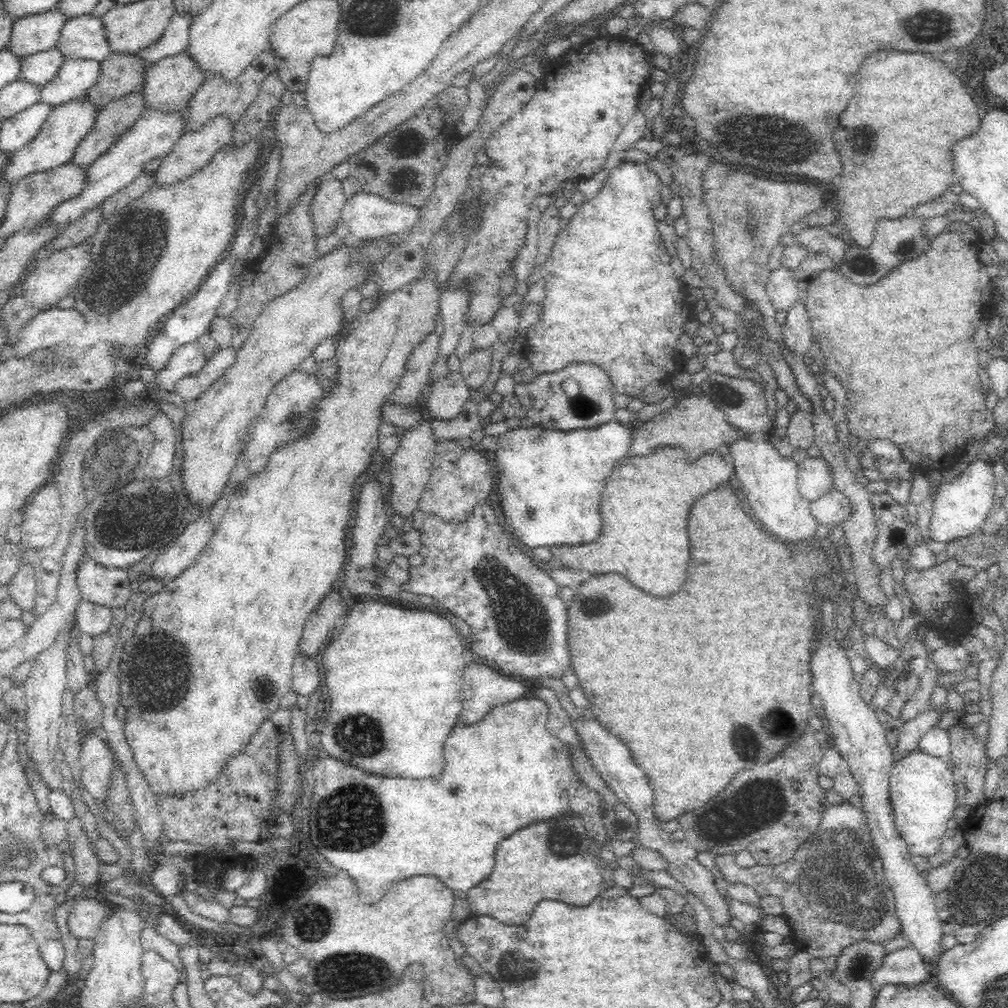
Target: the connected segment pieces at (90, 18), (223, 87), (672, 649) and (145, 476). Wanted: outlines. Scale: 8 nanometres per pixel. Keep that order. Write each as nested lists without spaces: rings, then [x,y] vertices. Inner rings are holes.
[[[94,11],[80,13],[80,16],[69,18],[62,34],[60,34],[57,46],[66,53],[66,58],[96,57],[102,61],[112,52],[108,33],[106,33],[106,25],[104,25],[104,17],[100,13],[94,13]]]
[[[270,46],[260,52],[246,70],[238,76],[230,79],[226,73],[209,74],[188,102],[190,110],[188,130],[199,127],[206,119],[216,116],[218,113],[228,113],[234,122],[238,122],[244,111],[254,102],[265,79],[274,73],[276,73],[276,57],[274,56],[274,49]]]
[[[722,484],[719,487],[716,487],[714,490],[707,492],[702,496],[702,498],[696,499],[696,504],[694,504],[694,508],[692,508],[692,516],[690,516],[690,526],[688,526],[688,532],[690,532],[690,540],[692,540],[692,560],[690,560],[690,566],[688,566],[688,572],[686,572],[686,582],[684,582],[684,586],[676,592],[676,594],[672,594],[672,596],[668,596],[668,598],[656,598],[656,596],[650,596],[650,594],[646,594],[646,592],[642,592],[640,588],[636,588],[630,580],[626,580],[624,576],[620,576],[620,574],[599,574],[599,575],[591,575],[588,579],[584,579],[584,581],[578,586],[576,589],[576,593],[573,599],[568,603],[572,604],[570,608],[572,608],[572,614],[568,614],[568,625],[572,626],[572,630],[568,630],[568,646],[570,650],[570,656],[572,659],[572,667],[574,674],[578,674],[578,680],[580,680],[580,684],[578,686],[582,687],[586,697],[590,700],[590,704],[592,704],[592,712],[594,712],[594,716],[596,716],[596,720],[600,722],[600,724],[604,724],[604,728],[608,728],[614,736],[618,736],[628,748],[630,748],[630,752],[632,752],[632,756],[634,756],[634,760],[636,760],[636,764],[642,768],[646,779],[648,779],[648,788],[652,791],[652,795],[654,798],[653,804],[653,814],[658,821],[669,821],[675,819],[676,817],[685,814],[686,812],[690,812],[690,810],[694,810],[700,806],[700,804],[704,804],[721,792],[721,790],[728,784],[728,782],[732,781],[734,778],[734,774],[738,772],[738,770],[752,770],[756,766],[760,764],[768,763],[772,759],[775,758],[781,751],[784,751],[786,748],[791,748],[794,745],[792,740],[776,740],[776,738],[796,738],[796,736],[802,737],[806,728],[808,728],[808,719],[810,717],[810,700],[812,700],[812,660],[814,660],[814,656],[816,656],[816,652],[820,650],[820,644],[826,640],[826,634],[828,634],[828,620],[824,618],[824,622],[822,621],[822,628],[818,626],[816,628],[816,618],[818,620],[822,620],[822,612],[824,612],[824,616],[826,616],[826,608],[828,608],[828,604],[834,604],[838,607],[836,603],[836,594],[834,590],[836,590],[836,580],[832,578],[832,574],[834,574],[834,568],[832,567],[830,556],[828,552],[819,546],[816,542],[816,539],[811,539],[806,542],[794,542],[794,544],[784,544],[784,542],[780,542],[780,540],[774,540],[772,536],[768,536],[766,532],[762,532],[754,522],[752,522],[752,518],[748,518],[746,516],[746,512],[750,512],[747,509],[747,506],[742,504],[742,501],[738,498],[738,496],[732,491],[732,485],[730,484]],[[776,718],[782,718],[784,720],[784,724],[780,726],[780,728],[752,728],[752,726],[778,726],[778,722],[776,722]]]
[[[164,413],[156,416],[156,419],[147,426],[150,426],[150,429],[154,431],[155,440],[150,452],[147,453],[145,465],[139,469],[136,476],[144,482],[150,482],[150,480],[166,481],[175,454],[175,432],[168,416]]]

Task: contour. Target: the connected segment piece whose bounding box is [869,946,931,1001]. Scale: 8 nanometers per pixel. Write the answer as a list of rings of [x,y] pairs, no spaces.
[[[907,946],[891,953],[873,968],[869,978],[871,1000],[878,998],[880,990],[888,984],[894,987],[920,987],[922,982],[929,980],[930,963],[914,946]]]

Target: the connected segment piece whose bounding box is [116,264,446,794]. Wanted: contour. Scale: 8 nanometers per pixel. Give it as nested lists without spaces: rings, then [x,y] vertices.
[[[426,264],[420,276],[416,279],[412,279],[412,282],[408,282],[408,284],[404,284],[404,286],[400,286],[400,288],[392,290],[392,292],[381,293],[381,295],[376,299],[375,305],[372,308],[360,308],[356,311],[356,314],[350,318],[350,320],[346,320],[346,318],[344,318],[341,328],[342,330],[339,330],[337,334],[332,337],[335,344],[334,356],[332,359],[333,364],[335,364],[336,376],[334,380],[329,382],[328,388],[324,391],[326,394],[323,392],[323,395],[320,396],[320,398],[316,398],[316,400],[312,400],[312,402],[310,402],[310,406],[308,406],[308,410],[310,412],[310,422],[308,422],[308,428],[303,430],[299,435],[296,435],[292,440],[286,440],[286,442],[282,442],[282,444],[277,444],[276,448],[273,448],[273,451],[268,455],[268,458],[265,460],[265,465],[260,469],[260,472],[254,472],[254,474],[250,474],[250,476],[248,476],[248,478],[246,478],[242,484],[238,483],[238,490],[234,490],[234,496],[228,500],[228,508],[226,508],[226,512],[224,512],[222,520],[220,520],[219,524],[214,528],[214,534],[212,534],[210,537],[208,544],[201,548],[201,551],[196,555],[193,563],[186,568],[186,570],[184,570],[184,572],[182,572],[177,579],[174,579],[172,582],[166,584],[162,588],[162,592],[158,592],[156,596],[152,596],[150,600],[146,600],[146,604],[144,604],[144,614],[142,616],[142,620],[140,620],[140,624],[138,624],[138,628],[136,628],[136,632],[134,632],[134,638],[132,638],[132,640],[126,644],[124,654],[118,659],[119,665],[118,669],[116,670],[116,675],[120,685],[121,704],[126,708],[127,712],[127,718],[124,720],[125,734],[128,738],[129,746],[132,748],[132,751],[136,756],[137,764],[144,772],[147,780],[151,783],[154,794],[159,793],[160,791],[177,791],[178,789],[183,791],[184,789],[202,788],[202,786],[206,786],[206,784],[212,782],[213,778],[216,778],[216,776],[220,774],[220,770],[222,770],[222,766],[224,766],[226,758],[228,758],[230,754],[238,752],[238,750],[240,750],[240,748],[242,748],[242,746],[244,746],[244,744],[250,740],[250,737],[252,737],[252,734],[256,732],[256,729],[258,726],[260,726],[260,723],[264,722],[266,719],[270,719],[272,713],[276,712],[276,710],[282,707],[281,701],[290,692],[289,684],[291,681],[291,672],[294,662],[298,656],[297,646],[304,625],[306,624],[308,617],[314,612],[314,610],[316,610],[318,604],[320,604],[320,602],[322,602],[322,600],[324,600],[324,598],[326,598],[326,596],[328,596],[332,590],[335,590],[334,584],[336,584],[336,580],[340,578],[340,572],[344,572],[346,569],[344,564],[348,563],[349,559],[349,550],[345,548],[346,530],[348,530],[348,520],[352,518],[352,510],[354,510],[353,502],[354,498],[356,498],[356,496],[354,496],[354,494],[356,494],[356,488],[354,486],[359,487],[358,492],[360,492],[360,484],[364,482],[364,476],[366,476],[368,468],[370,468],[370,464],[372,464],[374,450],[378,449],[378,438],[381,436],[380,424],[382,424],[384,421],[384,408],[389,406],[389,399],[396,393],[396,390],[400,388],[402,379],[404,376],[406,376],[406,372],[408,372],[408,362],[410,362],[410,358],[414,356],[416,348],[418,348],[420,344],[424,344],[424,342],[430,338],[430,334],[434,333],[436,328],[441,324],[440,300],[442,300],[445,293],[445,288],[441,286],[437,268],[433,268],[433,266]]]

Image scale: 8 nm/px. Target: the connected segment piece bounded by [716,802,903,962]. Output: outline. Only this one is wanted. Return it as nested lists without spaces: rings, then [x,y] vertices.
[[[849,802],[839,806],[830,806],[823,815],[818,830],[796,850],[796,854],[783,864],[756,865],[751,868],[742,868],[737,865],[734,857],[726,855],[716,856],[721,873],[726,881],[742,882],[750,885],[760,898],[764,896],[776,896],[780,899],[781,915],[792,925],[792,943],[797,951],[806,952],[812,960],[826,960],[826,958],[838,958],[844,954],[846,948],[867,942],[877,944],[884,948],[886,942],[894,940],[898,934],[903,933],[902,923],[896,912],[895,897],[892,887],[885,883],[883,867],[877,859],[869,834],[865,827],[860,808],[852,807]]]

